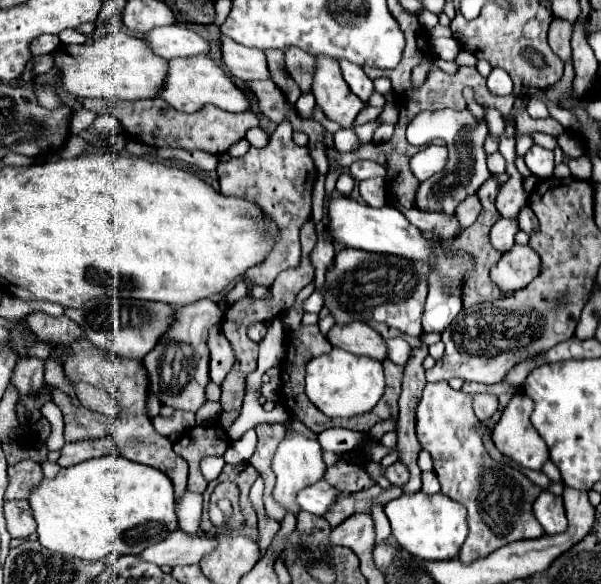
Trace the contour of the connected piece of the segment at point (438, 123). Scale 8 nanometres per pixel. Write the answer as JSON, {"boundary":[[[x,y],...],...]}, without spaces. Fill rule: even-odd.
{"boundary":[[[454,109],[422,111],[410,121],[406,137],[412,145],[422,145],[424,141],[430,141],[430,135],[436,135],[446,141],[448,163],[440,173],[432,175],[428,181],[420,183],[416,207],[422,211],[454,213],[458,203],[466,195],[476,193],[478,187],[490,177],[490,171],[486,167],[486,151],[484,151],[484,139],[488,135],[488,125],[486,125],[486,121],[478,121],[468,109],[464,109],[464,111],[454,111]]]}

